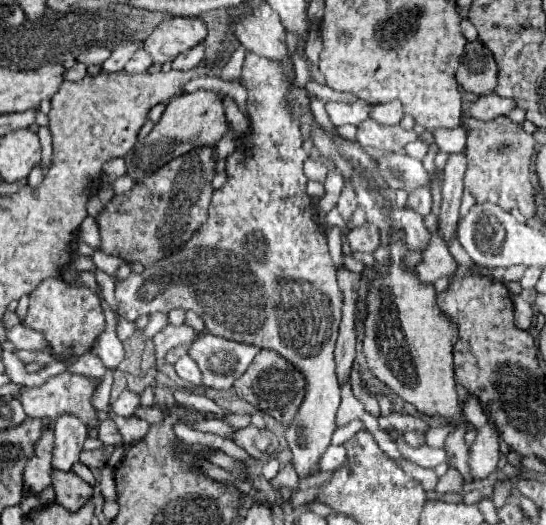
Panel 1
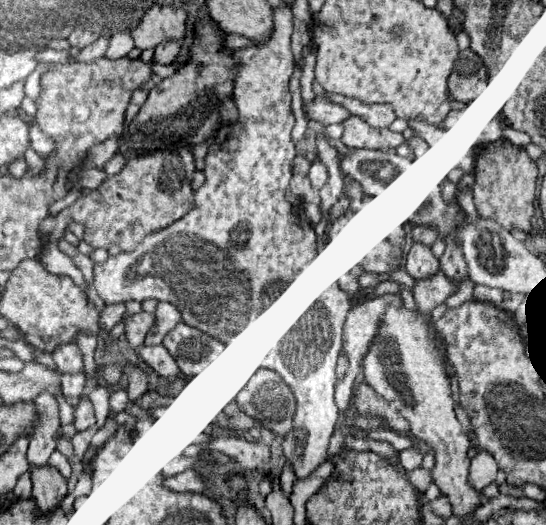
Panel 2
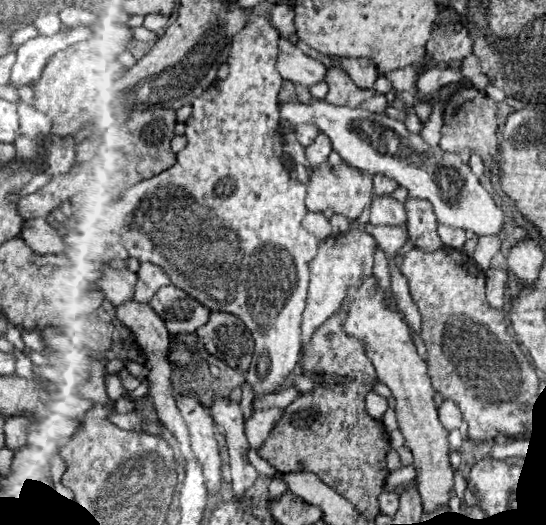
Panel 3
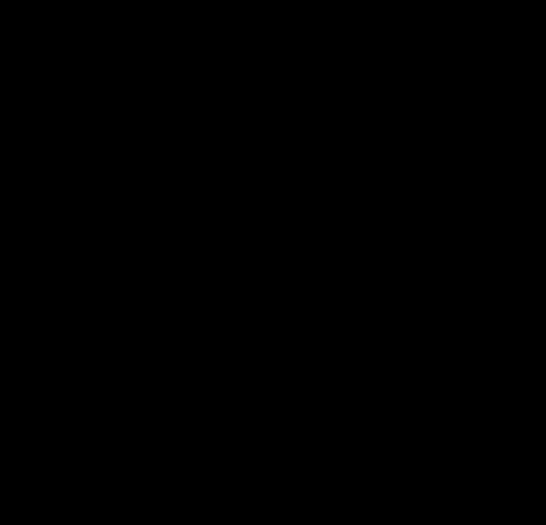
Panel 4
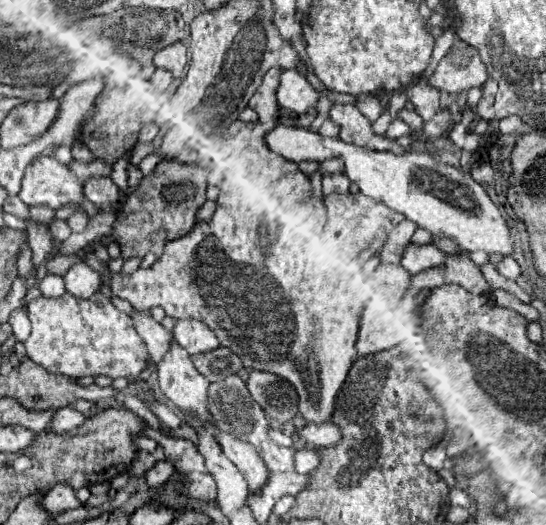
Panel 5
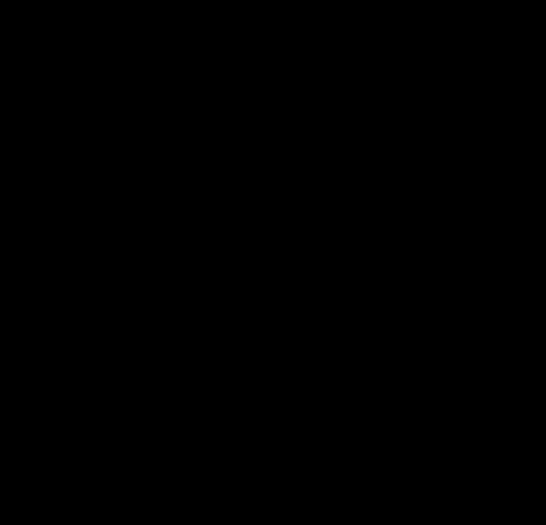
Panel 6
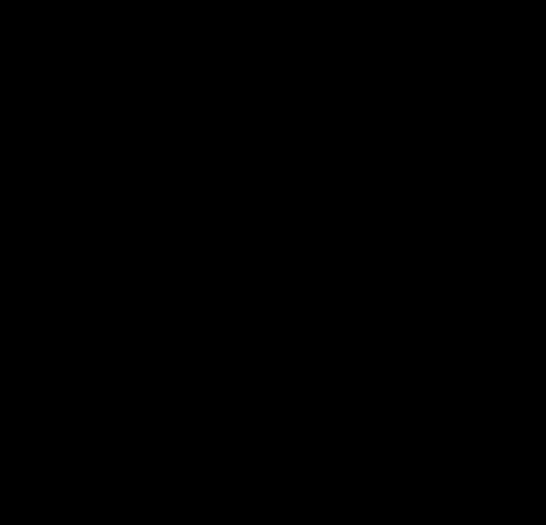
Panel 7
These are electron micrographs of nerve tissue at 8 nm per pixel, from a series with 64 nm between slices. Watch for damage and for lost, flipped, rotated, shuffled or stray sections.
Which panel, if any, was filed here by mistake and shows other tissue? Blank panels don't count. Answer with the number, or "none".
none

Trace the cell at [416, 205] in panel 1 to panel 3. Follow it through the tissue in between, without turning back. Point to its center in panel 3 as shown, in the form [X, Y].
[383, 187]

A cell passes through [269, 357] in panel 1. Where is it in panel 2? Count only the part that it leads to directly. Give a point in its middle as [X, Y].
[266, 398]

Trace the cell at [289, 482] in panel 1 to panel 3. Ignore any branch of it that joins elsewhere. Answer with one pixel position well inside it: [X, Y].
[247, 405]

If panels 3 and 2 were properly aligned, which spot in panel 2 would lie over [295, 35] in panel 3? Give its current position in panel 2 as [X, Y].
[312, 79]

